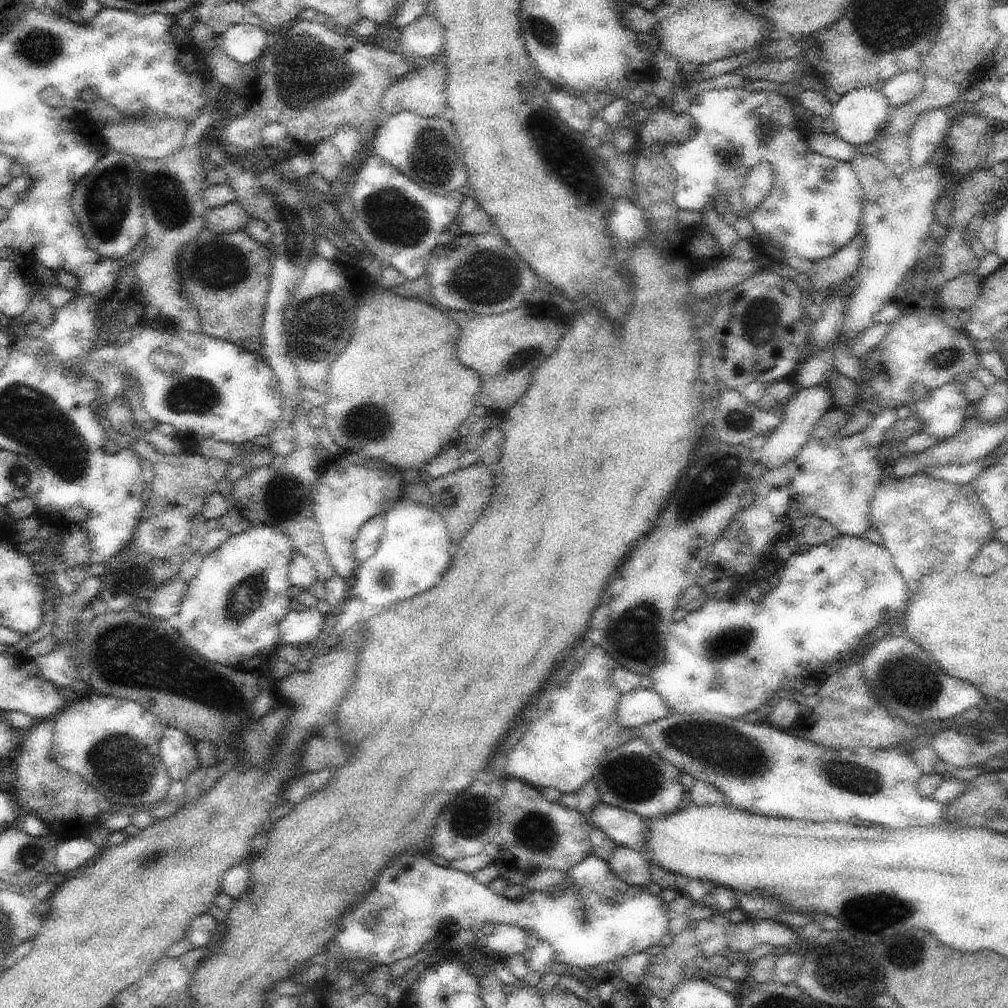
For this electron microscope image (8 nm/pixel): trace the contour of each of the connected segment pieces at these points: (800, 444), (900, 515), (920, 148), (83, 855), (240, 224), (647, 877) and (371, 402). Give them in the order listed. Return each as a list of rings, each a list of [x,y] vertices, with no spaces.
[[[827,385],[799,388],[793,398],[782,407],[784,419],[780,427],[768,436],[768,443],[762,448],[761,459],[758,461],[768,469],[776,469],[796,459],[804,446],[807,446],[807,443],[813,438],[820,418],[823,418],[824,414],[834,406],[833,403],[833,394]]]
[[[891,462],[885,465],[884,478],[872,500],[871,522],[872,527],[884,538],[883,546],[892,556],[898,572],[902,574],[902,579],[910,590],[910,596],[916,596],[924,576],[943,571],[958,573],[969,569],[980,550],[994,539],[992,520],[979,502],[971,482],[962,485],[952,484],[936,480],[921,472],[896,477],[892,472]]]
[[[941,109],[922,112],[910,132],[912,169],[920,169],[945,142],[951,119]]]
[[[76,836],[60,841],[54,865],[58,873],[67,874],[77,868],[90,864],[98,858],[102,848],[96,846],[88,837]]]
[[[236,202],[210,207],[205,215],[207,229],[217,234],[243,230],[248,220],[251,220],[251,217]]]
[[[617,845],[607,862],[614,875],[628,885],[647,887],[652,881],[650,860],[645,852]]]
[[[378,284],[366,290],[366,304],[362,294],[355,318],[352,340],[329,371],[330,396],[324,406],[324,426],[344,452],[354,451],[388,462],[401,472],[408,469],[422,471],[448,448],[448,444],[458,442],[459,428],[473,417],[483,388],[478,372],[458,359],[460,328],[439,306],[394,294]]]

